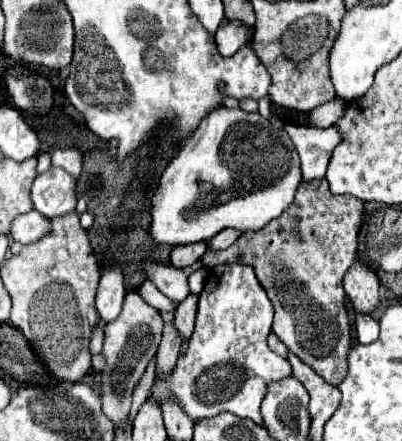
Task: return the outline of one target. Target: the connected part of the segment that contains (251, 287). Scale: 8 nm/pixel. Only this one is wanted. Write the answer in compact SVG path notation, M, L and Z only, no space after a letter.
M218 265L210 271L202 293L198 295L198 313L196 313L196 329L194 329L194 345L208 345L208 367L176 367L176 371L164 379L156 381L152 389L152 399L162 403L164 399L176 399L188 415L198 421L204 417L214 417L222 411L230 411L238 417L248 417L254 423L262 425L260 419L260 403L266 395L266 387L270 381L280 381L292 373L292 367L286 357L270 351L266 339L272 327L272 303L262 289L260 281L254 275L254 267L250 265Z

